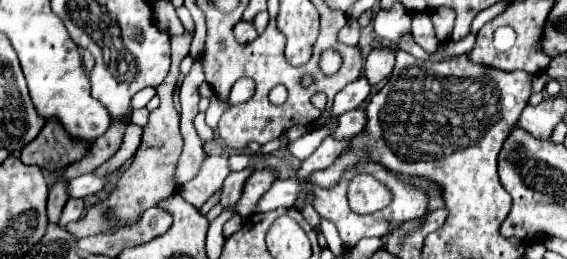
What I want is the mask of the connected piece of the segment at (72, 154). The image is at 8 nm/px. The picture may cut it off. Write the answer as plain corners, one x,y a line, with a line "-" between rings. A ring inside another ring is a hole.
51,119
45,123
37,139
21,151
21,161
27,165
39,165
49,173
57,173
79,161
89,151
91,143
93,141
81,145
71,143
71,135
63,131
63,125
57,119

